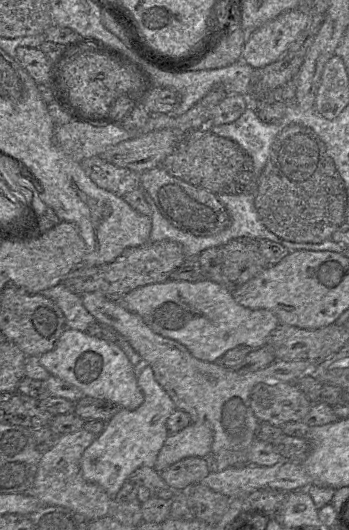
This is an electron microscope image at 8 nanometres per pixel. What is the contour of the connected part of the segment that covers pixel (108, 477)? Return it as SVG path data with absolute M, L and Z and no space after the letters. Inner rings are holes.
M143 363L137 370L137 382L144 395L143 403L135 410L121 408L107 421L103 432L85 449L80 461L83 477L101 486L111 498L137 468L154 467L159 451L169 435L167 419L176 409L148 364Z

